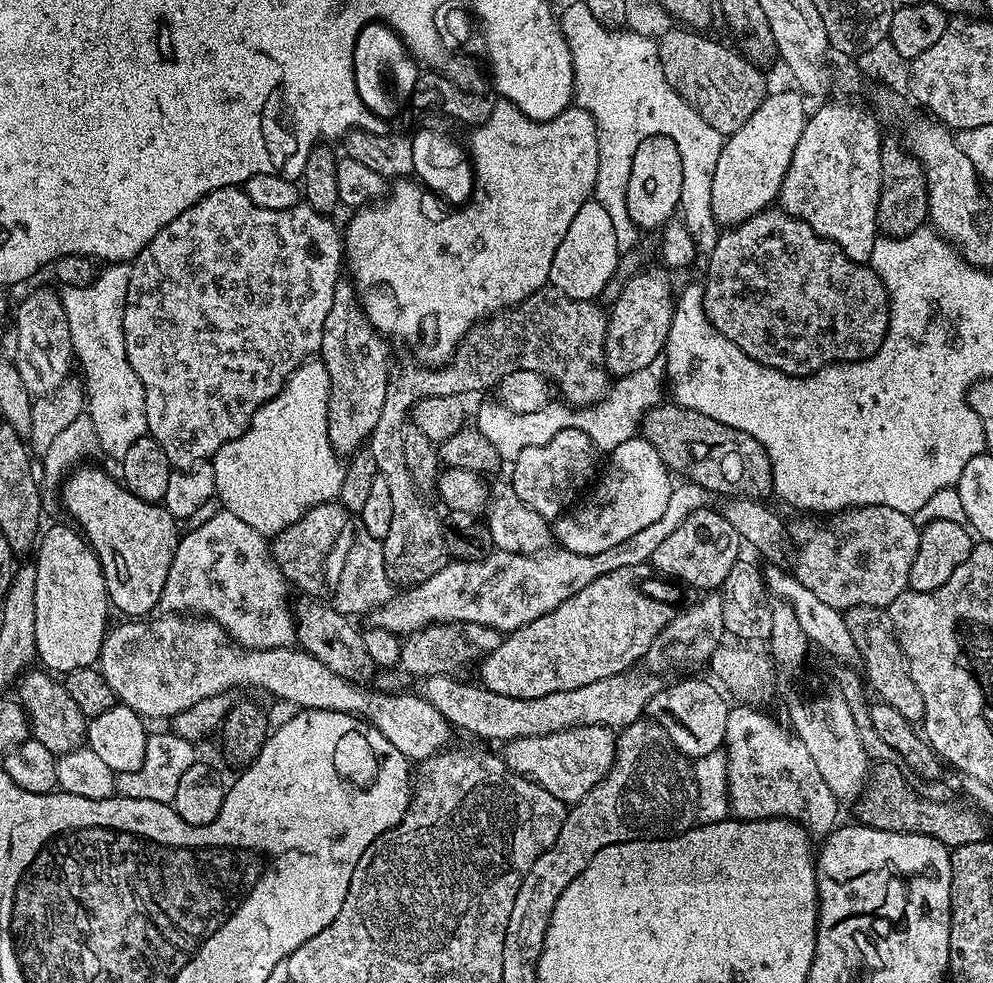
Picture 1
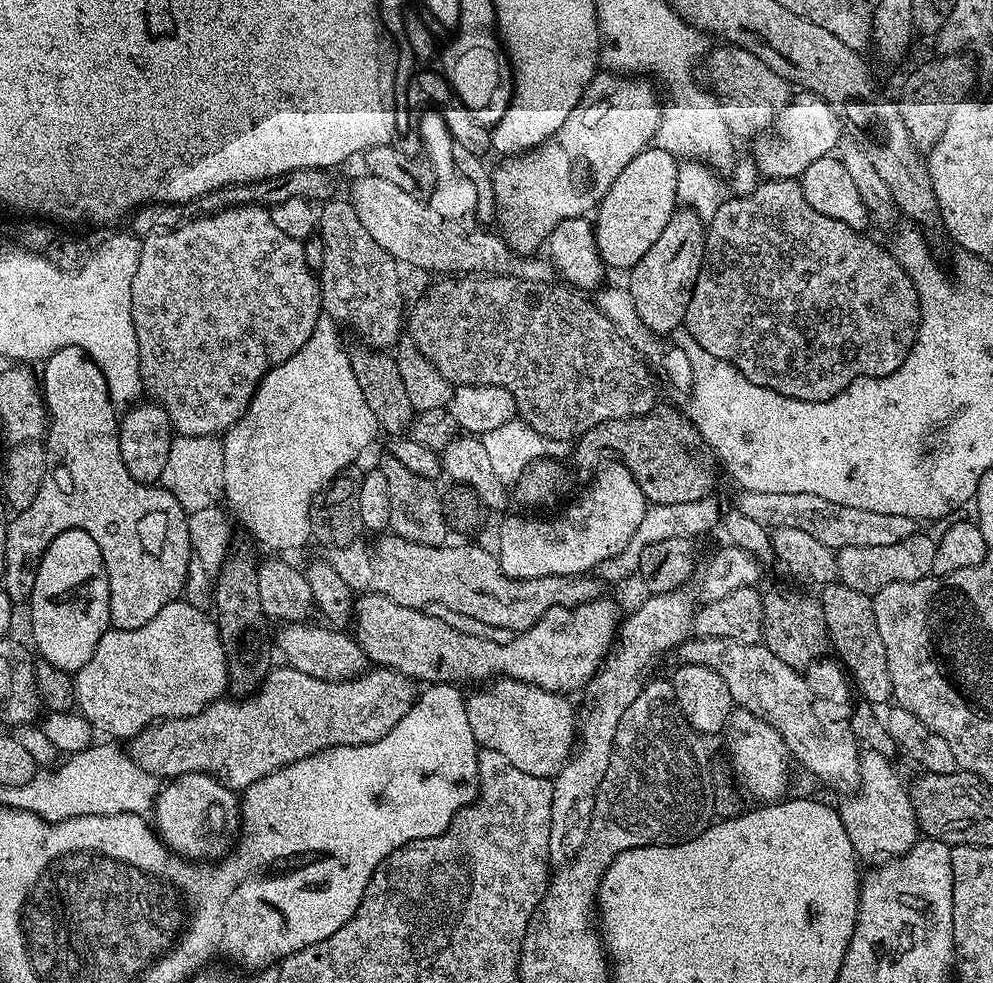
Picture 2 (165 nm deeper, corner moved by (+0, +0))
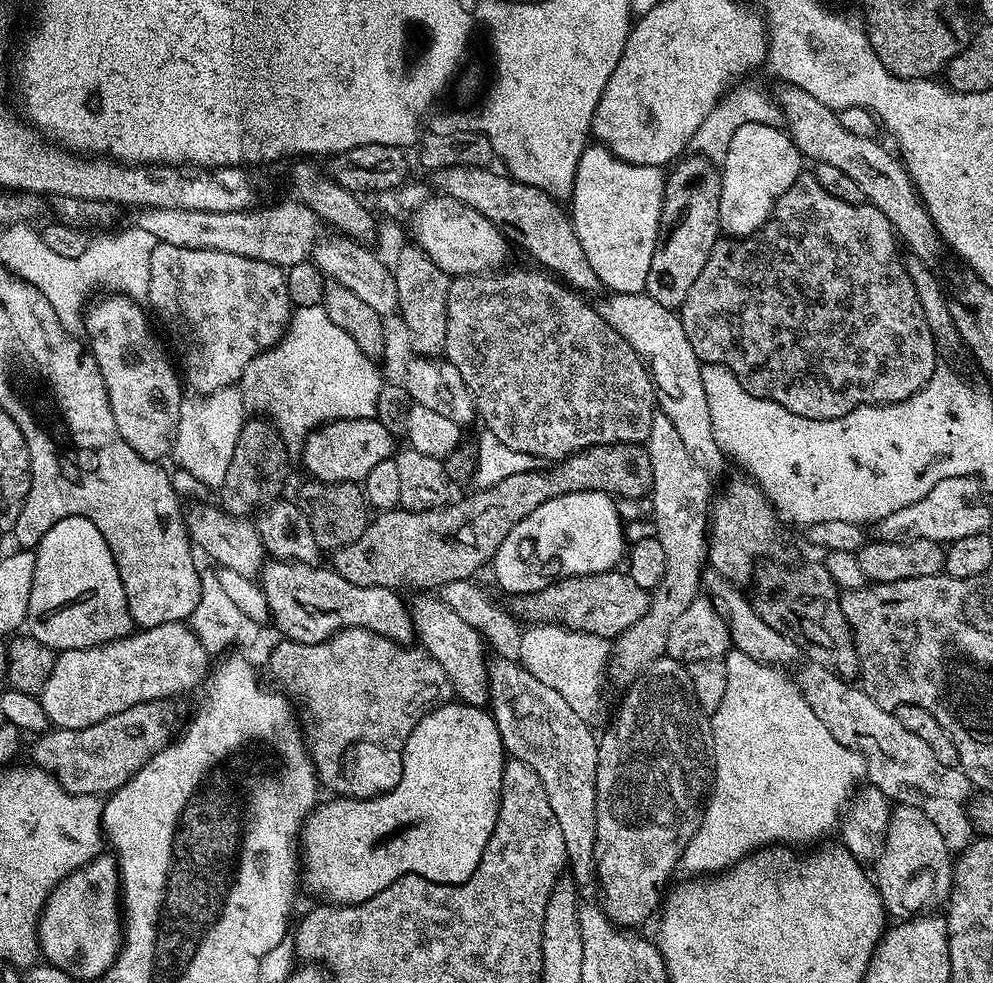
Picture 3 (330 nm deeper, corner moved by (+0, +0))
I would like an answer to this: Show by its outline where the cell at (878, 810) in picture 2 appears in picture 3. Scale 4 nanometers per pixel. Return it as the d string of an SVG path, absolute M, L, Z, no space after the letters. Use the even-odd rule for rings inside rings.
M896 804L892 810L884 848L880 852L880 857L874 861L876 889L880 891L885 913L889 917L896 916L892 918L911 918L923 913L925 909L935 909L932 908L935 904L943 905L948 895L952 893L953 863L954 856L946 846L946 838L942 838L942 830L938 830L938 826L934 826L934 822L930 822L930 818L922 814L922 810L914 806Z

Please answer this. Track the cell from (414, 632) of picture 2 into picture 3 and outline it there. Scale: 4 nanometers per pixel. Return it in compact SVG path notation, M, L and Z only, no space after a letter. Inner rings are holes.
M275 558L269 559L265 563L264 567L260 570L258 577L258 583L261 591L264 592L266 598L266 606L268 607L268 615L271 623L276 623L276 628L281 633L279 634L285 640L292 640L295 644L317 644L323 640L330 639L333 634L340 632L344 628L365 628L370 630L374 634L378 634L382 638L390 638L394 642L408 646L413 643L414 640L414 629L412 627L412 613L406 600L403 600L401 593L395 588L379 588L378 586L354 586L354 582L346 582L346 578L342 578L340 574L336 572L336 569L331 566L313 566L311 564L302 564L294 560L278 560Z

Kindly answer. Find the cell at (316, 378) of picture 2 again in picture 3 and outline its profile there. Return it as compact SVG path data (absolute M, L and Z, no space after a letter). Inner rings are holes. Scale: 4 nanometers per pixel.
M323 306L297 307L284 330L284 337L273 348L268 348L248 363L238 382L238 389L249 413L275 424L285 444L300 446L315 428L330 420L375 416L382 385L376 364L373 357L358 350L358 342L354 342L342 326L334 326L334 322L330 322L330 314L326 314Z

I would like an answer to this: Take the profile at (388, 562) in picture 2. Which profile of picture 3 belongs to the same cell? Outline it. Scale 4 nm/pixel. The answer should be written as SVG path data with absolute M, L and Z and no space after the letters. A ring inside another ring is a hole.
M613 570L593 576L566 576L537 592L513 595L510 612L528 626L562 624L566 628L575 628L595 636L615 638L630 630L630 626L634 626L634 622L646 614L649 599L649 589L638 586L638 582L634 582L627 571Z

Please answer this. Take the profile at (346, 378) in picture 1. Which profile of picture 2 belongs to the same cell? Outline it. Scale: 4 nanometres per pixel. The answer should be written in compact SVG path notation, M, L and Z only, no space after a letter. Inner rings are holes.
M333 198L325 200L318 208L318 234L325 244L324 257L318 269L320 285L320 307L323 315L331 320L353 328L361 336L367 347L388 350L401 339L406 328L406 304L404 308L404 288L400 285L401 265L367 232L366 226L358 219L351 199Z

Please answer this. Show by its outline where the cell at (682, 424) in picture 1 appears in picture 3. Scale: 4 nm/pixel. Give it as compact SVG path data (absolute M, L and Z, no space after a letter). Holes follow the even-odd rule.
M639 444L581 448L545 468L548 468L545 472L510 474L510 478L502 478L502 482L494 482L489 488L480 488L465 500L453 499L442 508L413 512L397 506L381 511L369 519L366 530L362 530L357 540L331 553L331 567L346 578L346 582L354 582L354 586L439 590L450 582L472 580L479 568L487 569L496 557L498 546L502 546L502 538L506 538L530 510L550 498L586 490L603 490L618 498L647 497L652 486L652 462Z

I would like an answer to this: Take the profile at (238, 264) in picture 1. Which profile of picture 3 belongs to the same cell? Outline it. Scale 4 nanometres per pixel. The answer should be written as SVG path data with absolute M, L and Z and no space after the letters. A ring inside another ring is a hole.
M157 242L154 246L154 254L150 254L150 290L148 291L147 307L156 311L156 316L160 319L160 324L164 327L164 332L168 335L167 343L176 347L175 359L178 361L179 371L182 373L182 380L188 384L193 393L208 395L212 391L231 388L242 378L246 366L258 354L262 354L268 348L273 348L276 343L284 337L284 330L288 326L288 321L292 318L294 307L290 294L287 293L287 278L285 269L270 262L258 261L254 258L243 257L240 254L226 253L224 250L214 249L187 249L186 246L172 246Z

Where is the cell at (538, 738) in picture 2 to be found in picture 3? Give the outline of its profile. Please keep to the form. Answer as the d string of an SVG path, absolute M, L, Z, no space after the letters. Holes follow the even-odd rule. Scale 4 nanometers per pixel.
M416 594L410 600L412 627L419 647L446 670L446 678L450 678L452 691L465 704L484 706L489 703L488 666L489 653L486 643L477 630L466 622L462 613L456 613L436 594Z

